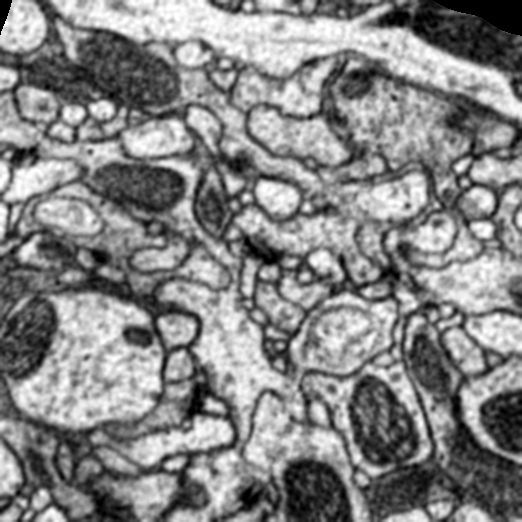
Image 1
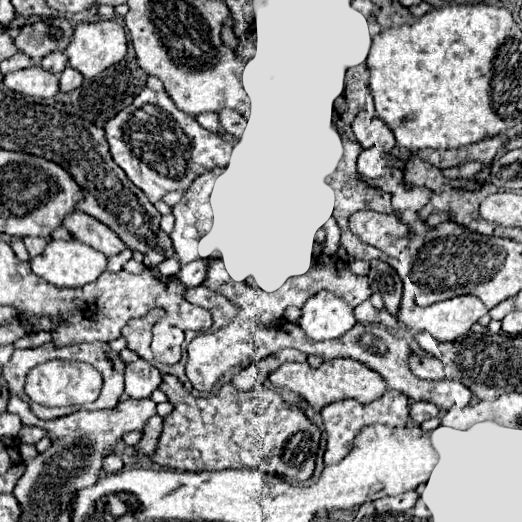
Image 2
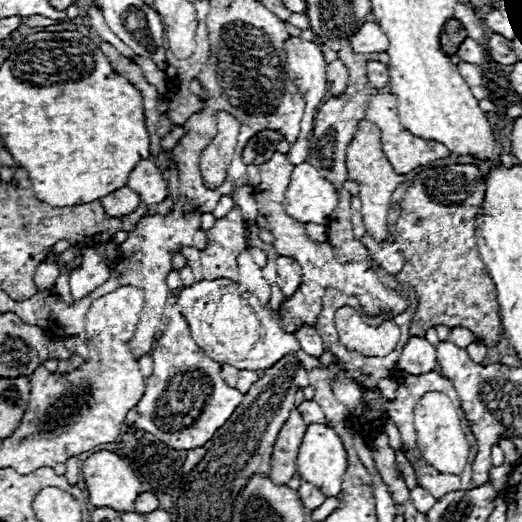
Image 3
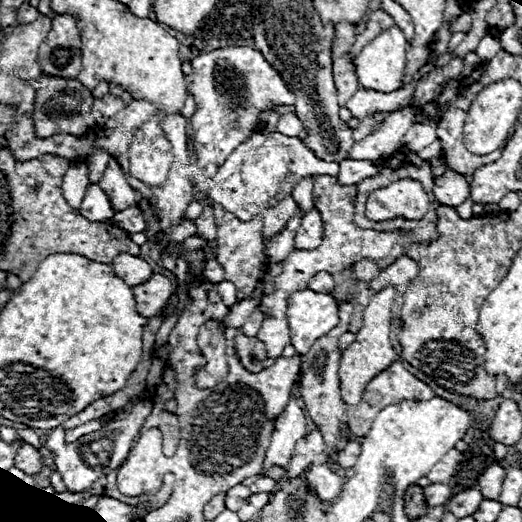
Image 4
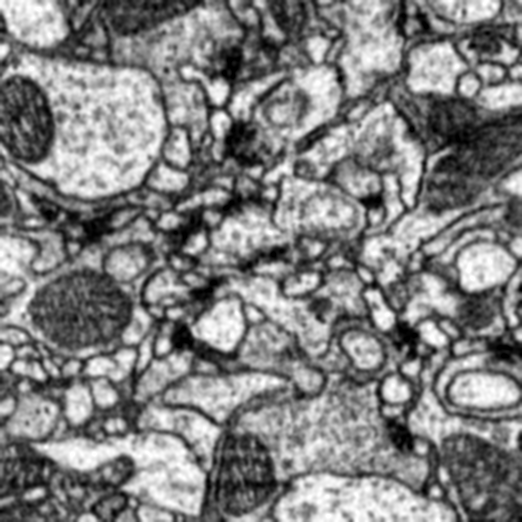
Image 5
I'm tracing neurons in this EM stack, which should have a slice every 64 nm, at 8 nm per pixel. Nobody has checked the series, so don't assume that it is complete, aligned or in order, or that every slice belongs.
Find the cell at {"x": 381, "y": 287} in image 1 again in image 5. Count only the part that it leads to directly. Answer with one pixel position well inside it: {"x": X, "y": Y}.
{"x": 384, "y": 319}

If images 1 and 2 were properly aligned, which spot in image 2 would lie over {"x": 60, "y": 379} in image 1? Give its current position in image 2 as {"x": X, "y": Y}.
{"x": 467, "y": 53}

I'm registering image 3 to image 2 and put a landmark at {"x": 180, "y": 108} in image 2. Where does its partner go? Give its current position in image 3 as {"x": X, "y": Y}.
{"x": 145, "y": 387}

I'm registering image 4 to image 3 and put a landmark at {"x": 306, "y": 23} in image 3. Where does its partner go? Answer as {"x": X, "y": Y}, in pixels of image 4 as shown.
{"x": 271, "y": 485}

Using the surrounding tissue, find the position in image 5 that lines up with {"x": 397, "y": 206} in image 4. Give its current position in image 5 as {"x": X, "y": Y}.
{"x": 360, "y": 349}

